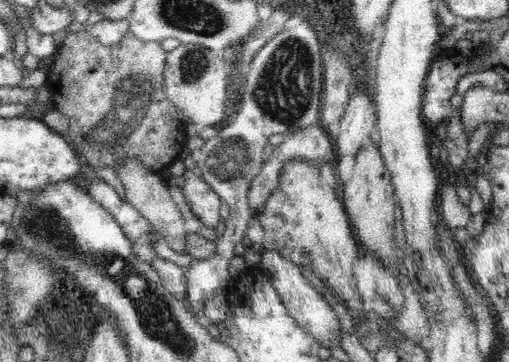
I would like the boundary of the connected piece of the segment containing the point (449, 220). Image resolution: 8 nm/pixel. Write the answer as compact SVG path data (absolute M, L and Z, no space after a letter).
M447 183L439 189L439 211L443 222L451 231L458 228L465 228L472 215L469 207L464 205L457 196L457 184Z

